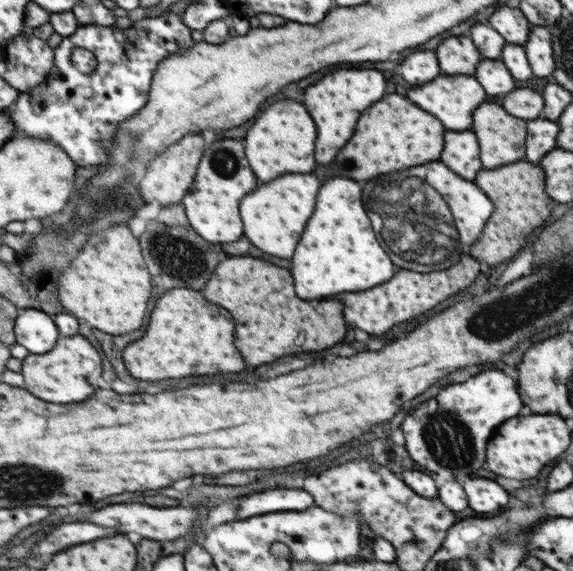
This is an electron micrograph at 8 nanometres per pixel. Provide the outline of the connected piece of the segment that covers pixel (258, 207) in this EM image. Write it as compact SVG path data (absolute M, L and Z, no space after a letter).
M283 175L265 185L259 185L253 193L241 201L241 219L245 225L245 237L261 251L291 259L297 241L315 209L315 197L319 193L319 179L313 175Z

